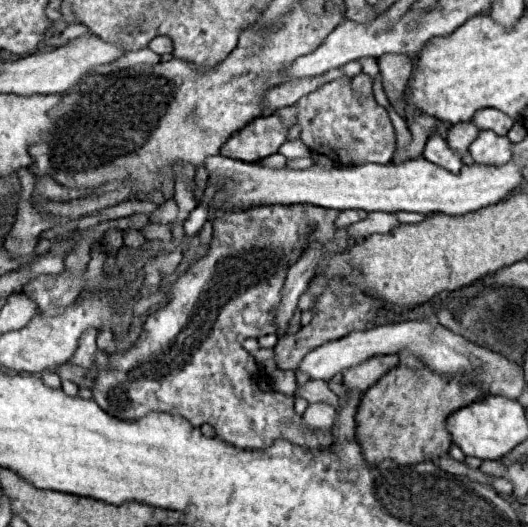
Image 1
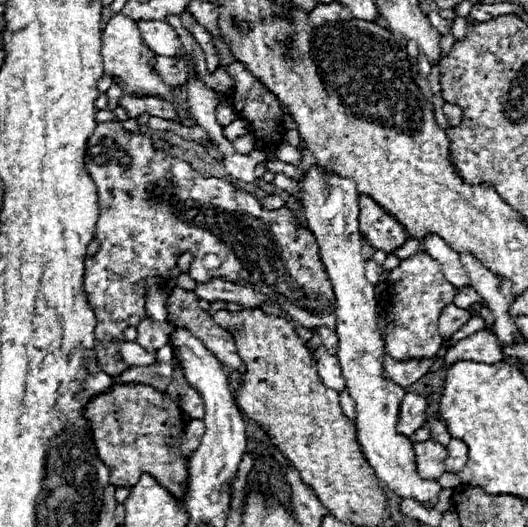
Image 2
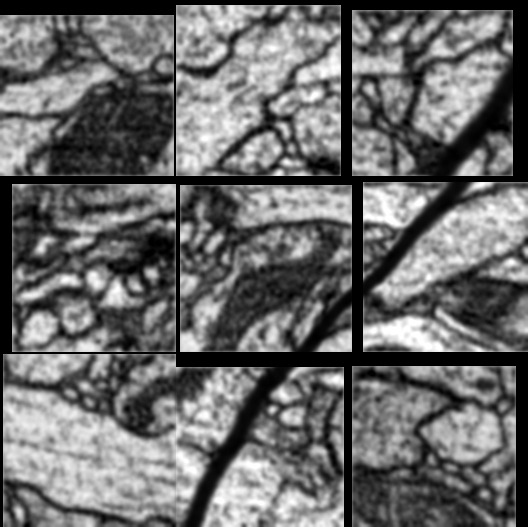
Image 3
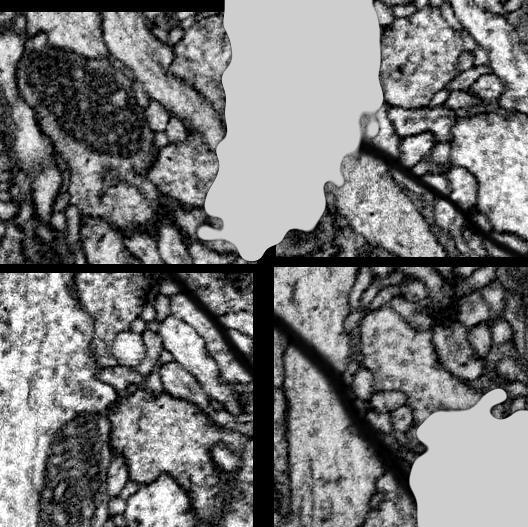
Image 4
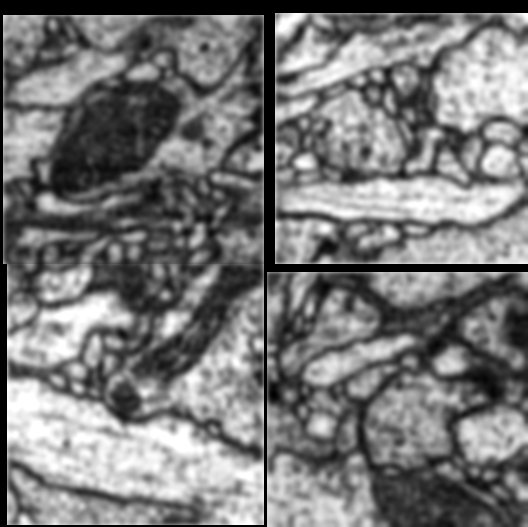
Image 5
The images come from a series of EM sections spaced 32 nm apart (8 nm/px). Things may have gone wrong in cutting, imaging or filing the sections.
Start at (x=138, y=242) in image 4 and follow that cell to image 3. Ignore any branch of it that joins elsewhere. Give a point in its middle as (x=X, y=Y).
(x=284, y=106)

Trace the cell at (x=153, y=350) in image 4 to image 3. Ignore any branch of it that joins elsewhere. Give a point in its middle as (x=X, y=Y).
(x=286, y=392)

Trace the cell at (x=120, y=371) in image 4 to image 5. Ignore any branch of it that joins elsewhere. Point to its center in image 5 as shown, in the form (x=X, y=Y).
(x=348, y=438)

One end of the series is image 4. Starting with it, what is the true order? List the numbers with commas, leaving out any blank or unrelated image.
4, 5, 1, 3, 2

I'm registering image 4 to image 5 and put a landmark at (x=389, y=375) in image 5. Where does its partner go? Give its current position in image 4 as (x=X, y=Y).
(x=194, y=402)

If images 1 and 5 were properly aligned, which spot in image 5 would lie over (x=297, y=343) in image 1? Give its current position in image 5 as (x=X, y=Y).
(x=299, y=351)

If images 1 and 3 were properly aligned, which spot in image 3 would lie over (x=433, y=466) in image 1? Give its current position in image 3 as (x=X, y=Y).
(x=407, y=471)

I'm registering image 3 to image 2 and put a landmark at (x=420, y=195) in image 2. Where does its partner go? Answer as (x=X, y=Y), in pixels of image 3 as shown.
(x=230, y=107)

